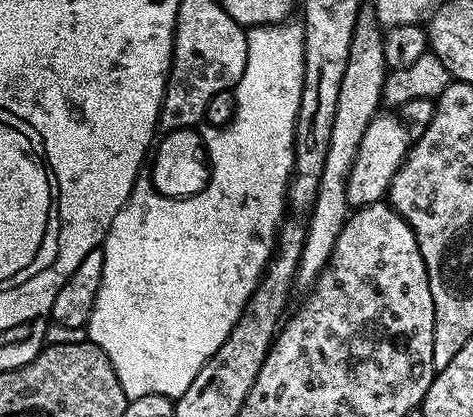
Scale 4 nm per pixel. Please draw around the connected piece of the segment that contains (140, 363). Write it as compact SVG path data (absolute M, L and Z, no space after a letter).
M290 24L255 25L247 32L248 63L244 67L244 75L232 90L236 99L234 117L221 127L203 124L200 129L210 167L210 182L206 193L202 193L202 197L194 197L194 201L162 201L162 197L154 197L154 189L149 189L145 182L137 180L126 205L116 215L116 219L112 219L112 227L106 232L106 240L100 246L104 255L104 275L88 322L88 337L93 344L102 348L104 355L112 363L120 379L120 387L128 399L146 395L160 395L171 399L181 397L190 385L190 378L198 374L211 355L222 346L224 339L228 339L232 327L240 319L243 307L254 293L274 255L278 230L288 213L286 189L290 186L290 174L294 172L294 128L304 87L304 29L301 24Z

